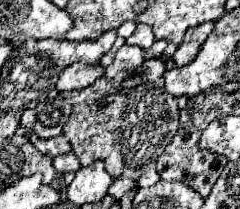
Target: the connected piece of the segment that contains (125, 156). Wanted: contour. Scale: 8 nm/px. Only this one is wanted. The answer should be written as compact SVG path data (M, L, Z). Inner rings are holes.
M148 60L148 62L144 62L144 64L142 64L142 66L140 66L140 68L135 70L134 72L120 72L120 74L118 74L117 77L113 78L110 81L105 76L103 76L102 78L96 80L96 82L94 82L94 84L88 86L88 88L84 88L84 90L80 90L80 92L70 92L70 94L58 94L58 96L62 96L62 98L64 98L64 100L68 100L68 102L70 102L70 106L72 106L72 114L70 114L70 116L68 116L68 122L66 122L66 126L64 126L64 130L62 130L62 132L64 132L64 136L66 136L66 138L68 138L68 140L70 140L70 144L72 144L72 150L74 150L74 154L76 154L76 156L78 156L78 160L80 160L80 164L82 164L82 166L90 166L90 164L92 164L92 162L94 162L94 160L104 160L104 162L106 162L106 170L108 170L108 174L110 174L110 176L114 176L114 178L118 178L118 176L124 176L124 178L132 178L132 180L138 180L138 178L140 178L140 174L142 174L142 172L144 172L144 170L148 170L148 168L152 168L152 166L156 166L156 158L158 158L158 156L160 156L160 154L162 154L162 152L164 152L164 148L166 148L166 146L168 146L168 142L170 142L170 138L172 138L172 136L174 136L174 134L176 134L176 130L178 130L178 106L176 106L176 98L174 98L174 96L172 96L172 94L168 94L168 92L166 92L166 90L164 90L164 86L162 86L162 72L164 72L164 68L166 68L166 66L164 66L164 64L162 64L162 62L160 62L160 60ZM140 70L146 70L146 74L148 74L148 76L144 76L144 78L142 78L142 80L148 80L148 82L138 82L138 84L134 84L134 86L130 86L130 88L120 88L121 83L123 81L133 78L136 74L138 74L138 72L140 72ZM118 88L120 88L120 90L116 90L116 92L114 92L114 94L112 94L112 98L110 98L110 100L108 100L108 102L106 102L106 106L102 106L102 108L100 108L100 106L96 106L96 104L94 104L94 100L100 100L100 98L102 98L102 96L105 96L111 90L118 89Z

